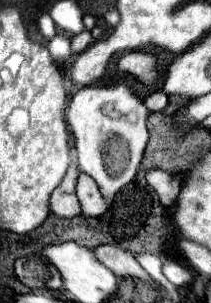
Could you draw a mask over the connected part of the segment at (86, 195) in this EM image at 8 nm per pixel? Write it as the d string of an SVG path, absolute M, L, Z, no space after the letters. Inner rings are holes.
M79 172L79 178L77 178L77 198L79 198L83 216L97 217L107 210L107 204L99 194L97 184L83 172Z

